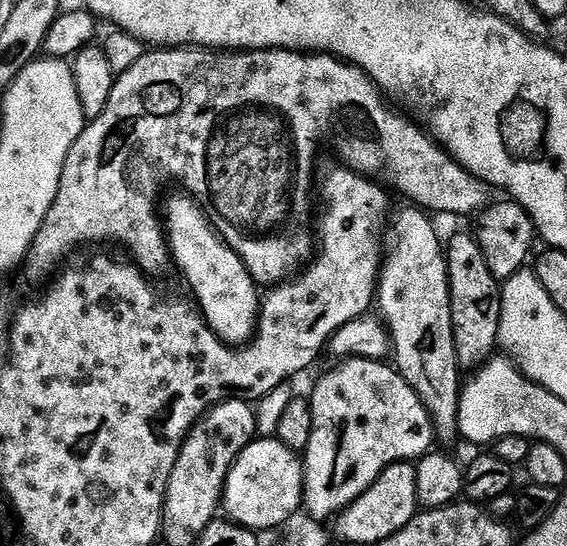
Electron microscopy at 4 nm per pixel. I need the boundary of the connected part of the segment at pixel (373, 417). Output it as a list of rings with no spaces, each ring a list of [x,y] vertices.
[[[347,359],[338,362],[338,367],[327,372],[313,391],[313,428],[309,447],[303,452],[303,507],[318,521],[332,520],[348,510],[364,491],[371,489],[383,469],[396,463],[416,461],[434,450],[434,423],[429,410],[425,408],[425,402],[417,396],[415,389],[411,389],[409,382],[387,364],[375,359]]]

